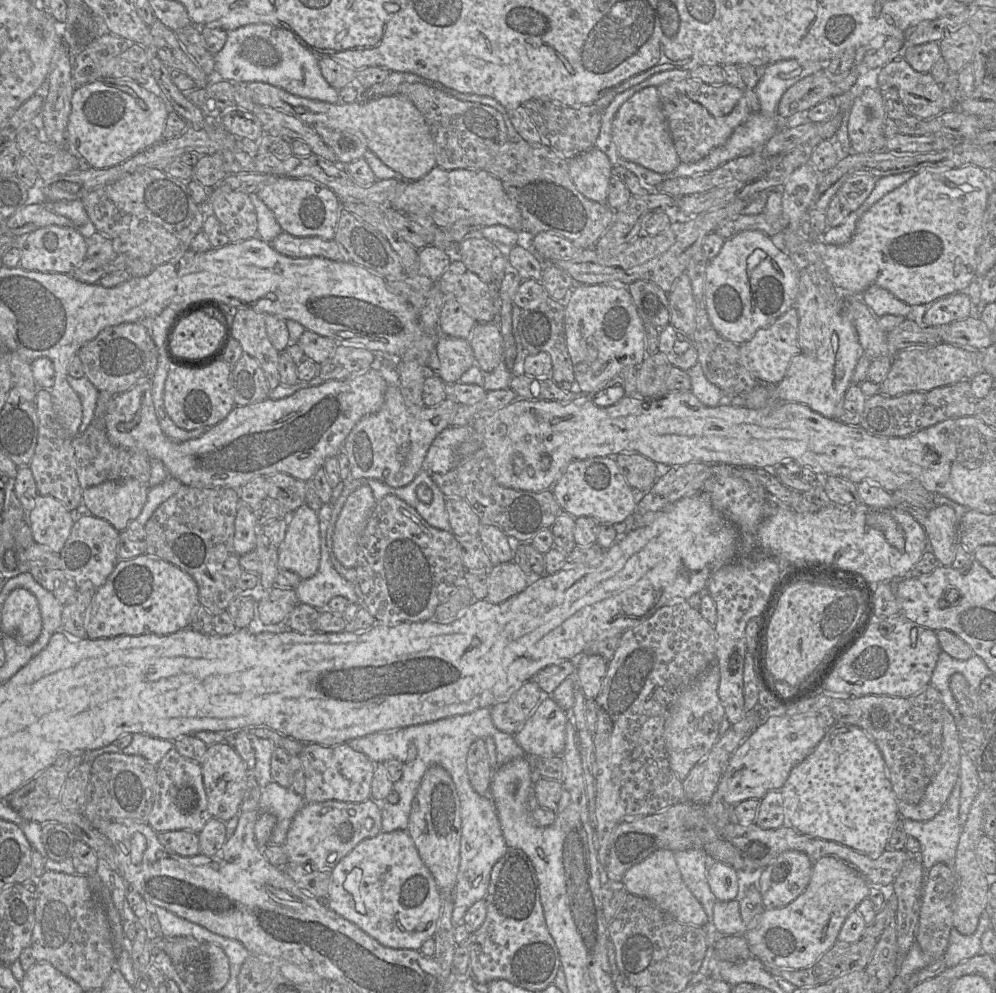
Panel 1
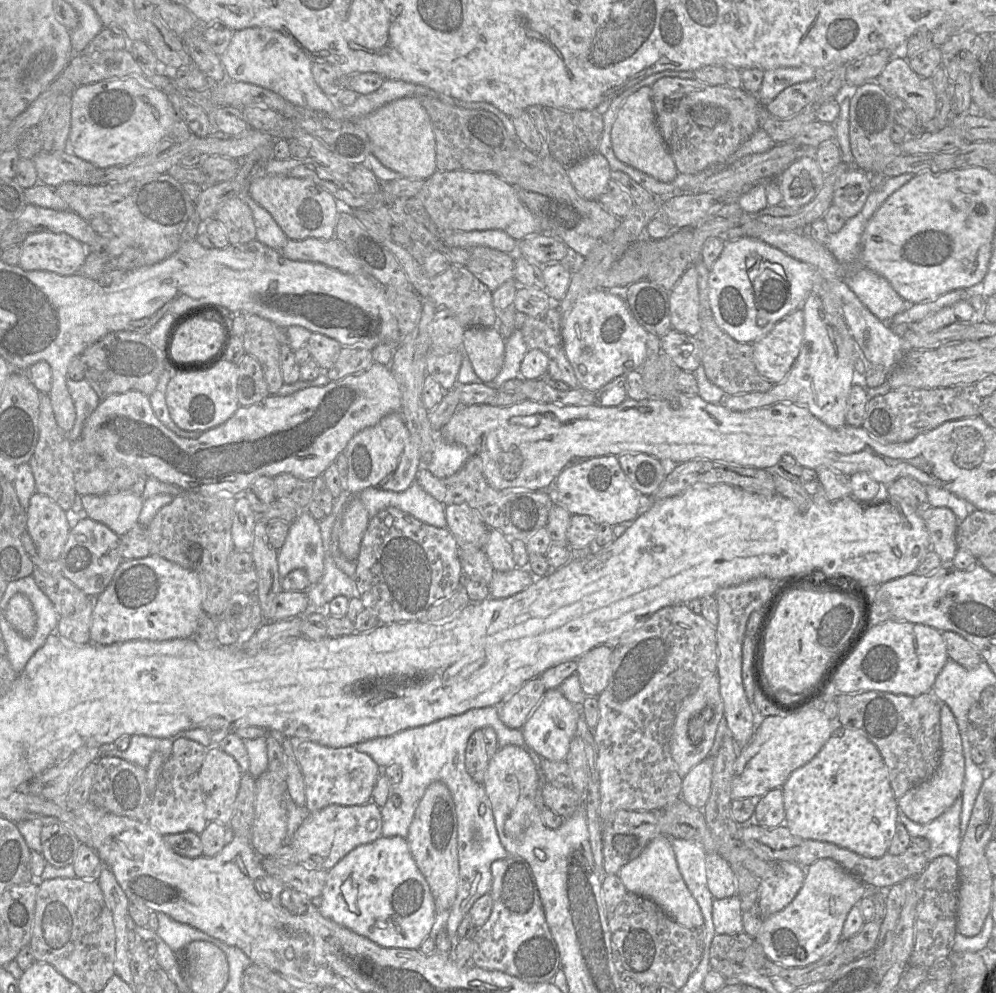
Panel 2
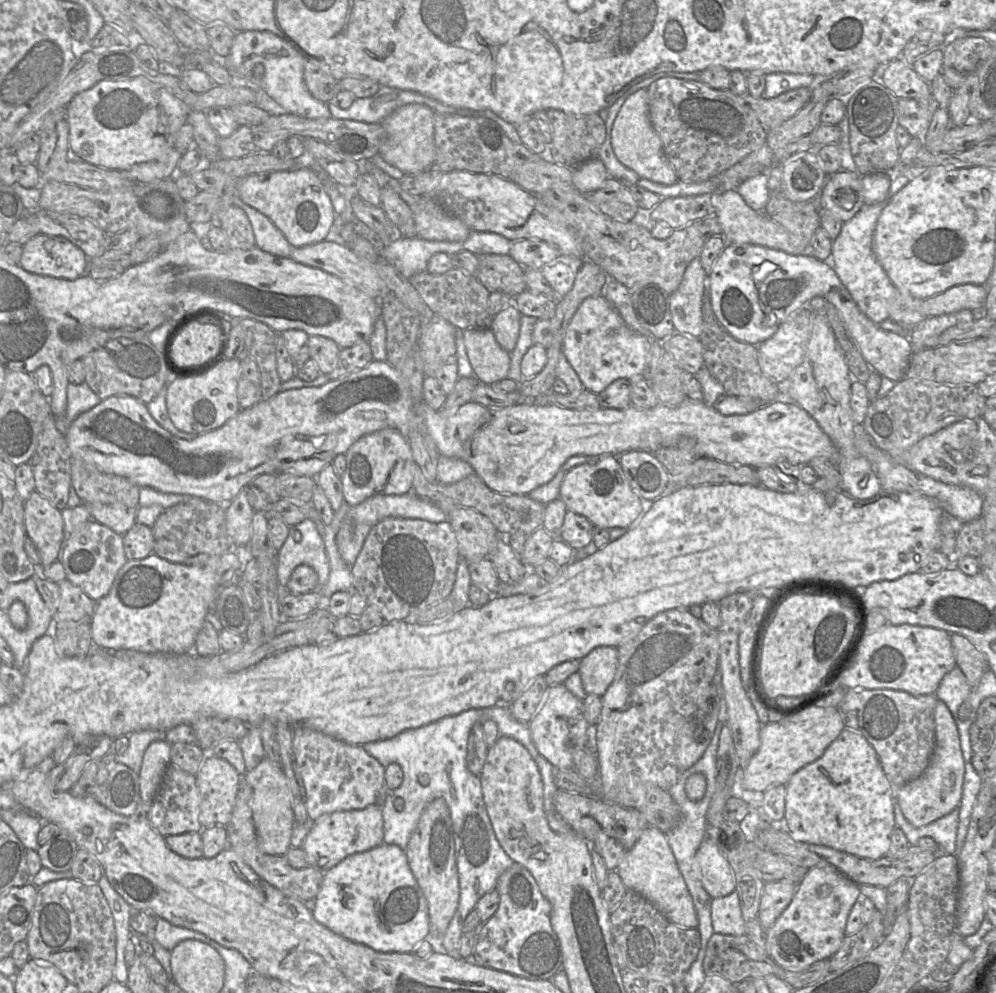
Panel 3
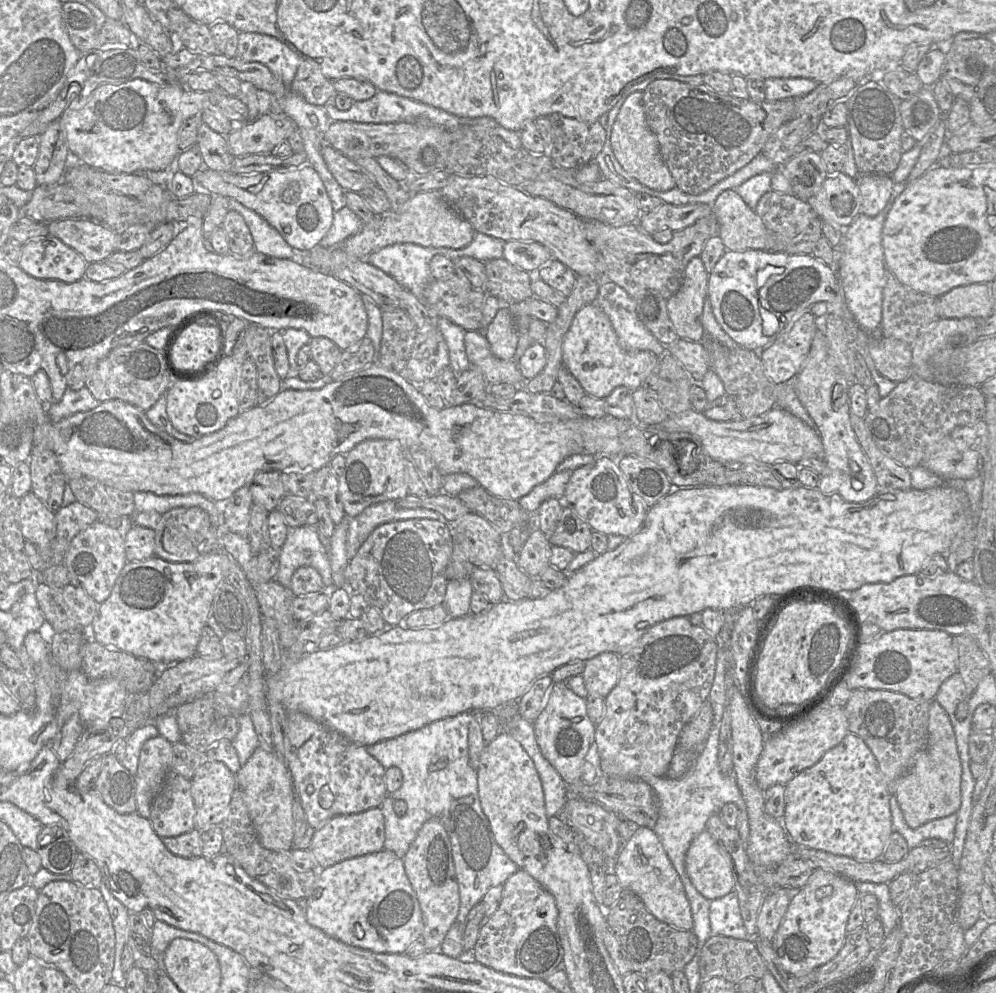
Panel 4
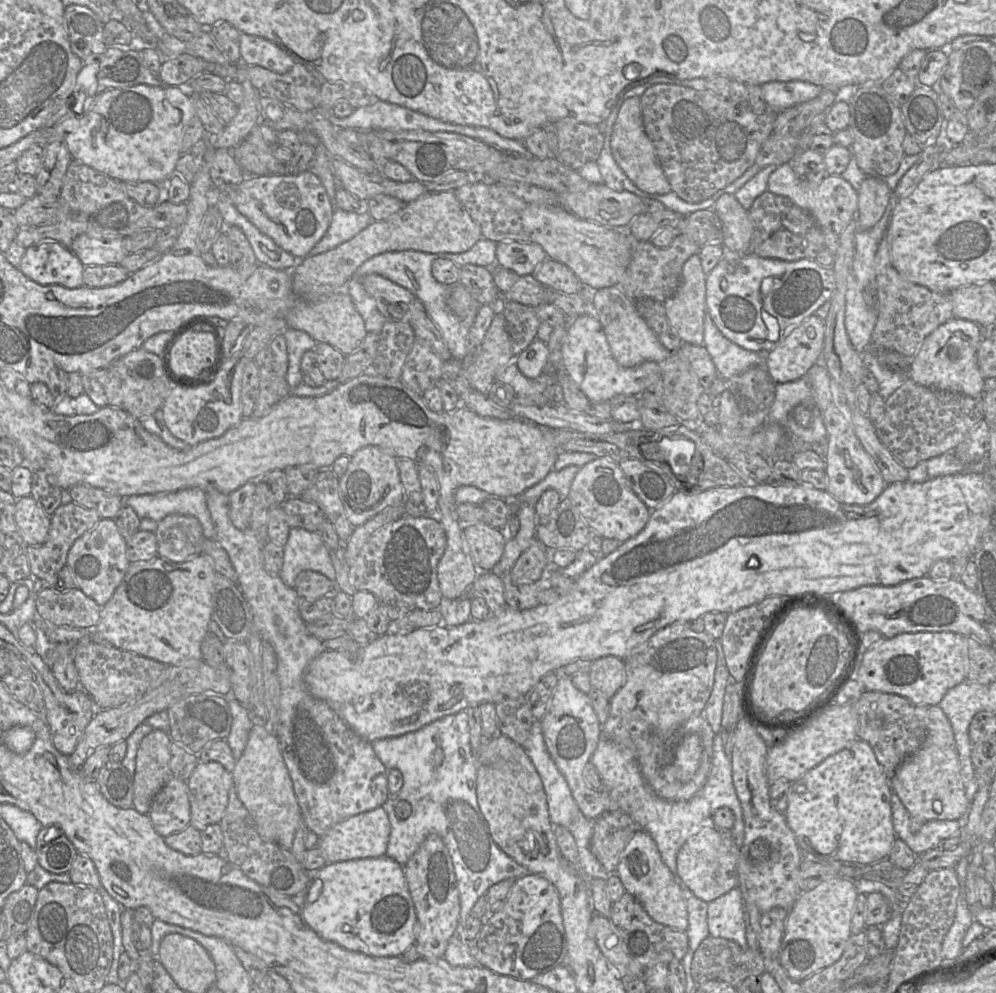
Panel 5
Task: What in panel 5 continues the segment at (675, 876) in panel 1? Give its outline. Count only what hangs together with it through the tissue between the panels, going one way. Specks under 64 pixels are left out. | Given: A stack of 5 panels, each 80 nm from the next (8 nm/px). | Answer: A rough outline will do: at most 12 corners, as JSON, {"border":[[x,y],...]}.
{"border":[[638,829],[615,872],[656,922],[685,932],[681,889]]}

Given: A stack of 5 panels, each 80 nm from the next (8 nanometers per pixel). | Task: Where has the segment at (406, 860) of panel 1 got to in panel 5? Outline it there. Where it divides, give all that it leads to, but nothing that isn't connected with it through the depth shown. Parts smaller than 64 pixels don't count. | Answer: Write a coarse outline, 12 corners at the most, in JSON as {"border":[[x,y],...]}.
{"border":[[386,855],[327,863],[302,916],[373,957],[416,942],[404,867]]}

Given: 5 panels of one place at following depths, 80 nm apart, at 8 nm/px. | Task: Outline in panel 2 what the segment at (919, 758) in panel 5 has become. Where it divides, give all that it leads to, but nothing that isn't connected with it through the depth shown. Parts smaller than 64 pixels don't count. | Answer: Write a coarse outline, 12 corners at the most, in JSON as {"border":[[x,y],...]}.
{"border":[[940,708],[941,759],[898,802],[927,824],[962,793],[965,761],[955,716]]}

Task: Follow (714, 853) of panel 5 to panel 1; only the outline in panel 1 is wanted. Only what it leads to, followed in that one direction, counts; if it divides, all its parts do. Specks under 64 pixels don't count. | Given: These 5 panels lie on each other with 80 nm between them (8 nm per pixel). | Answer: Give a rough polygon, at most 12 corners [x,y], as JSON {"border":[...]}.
{"border":[[715,861],[708,882],[716,900],[739,900],[739,877]]}

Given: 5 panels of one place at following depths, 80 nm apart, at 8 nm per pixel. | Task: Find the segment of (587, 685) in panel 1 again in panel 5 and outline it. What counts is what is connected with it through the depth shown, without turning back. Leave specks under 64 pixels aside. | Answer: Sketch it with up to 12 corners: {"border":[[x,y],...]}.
{"border":[[616,656],[594,660],[593,690],[611,699],[625,684],[625,663]]}

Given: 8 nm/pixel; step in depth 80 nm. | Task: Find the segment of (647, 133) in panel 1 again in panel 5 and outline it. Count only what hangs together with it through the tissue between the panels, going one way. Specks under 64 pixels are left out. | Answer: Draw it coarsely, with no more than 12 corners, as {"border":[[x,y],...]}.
{"border":[[622,97],[610,145],[640,190],[671,191],[638,97]]}

